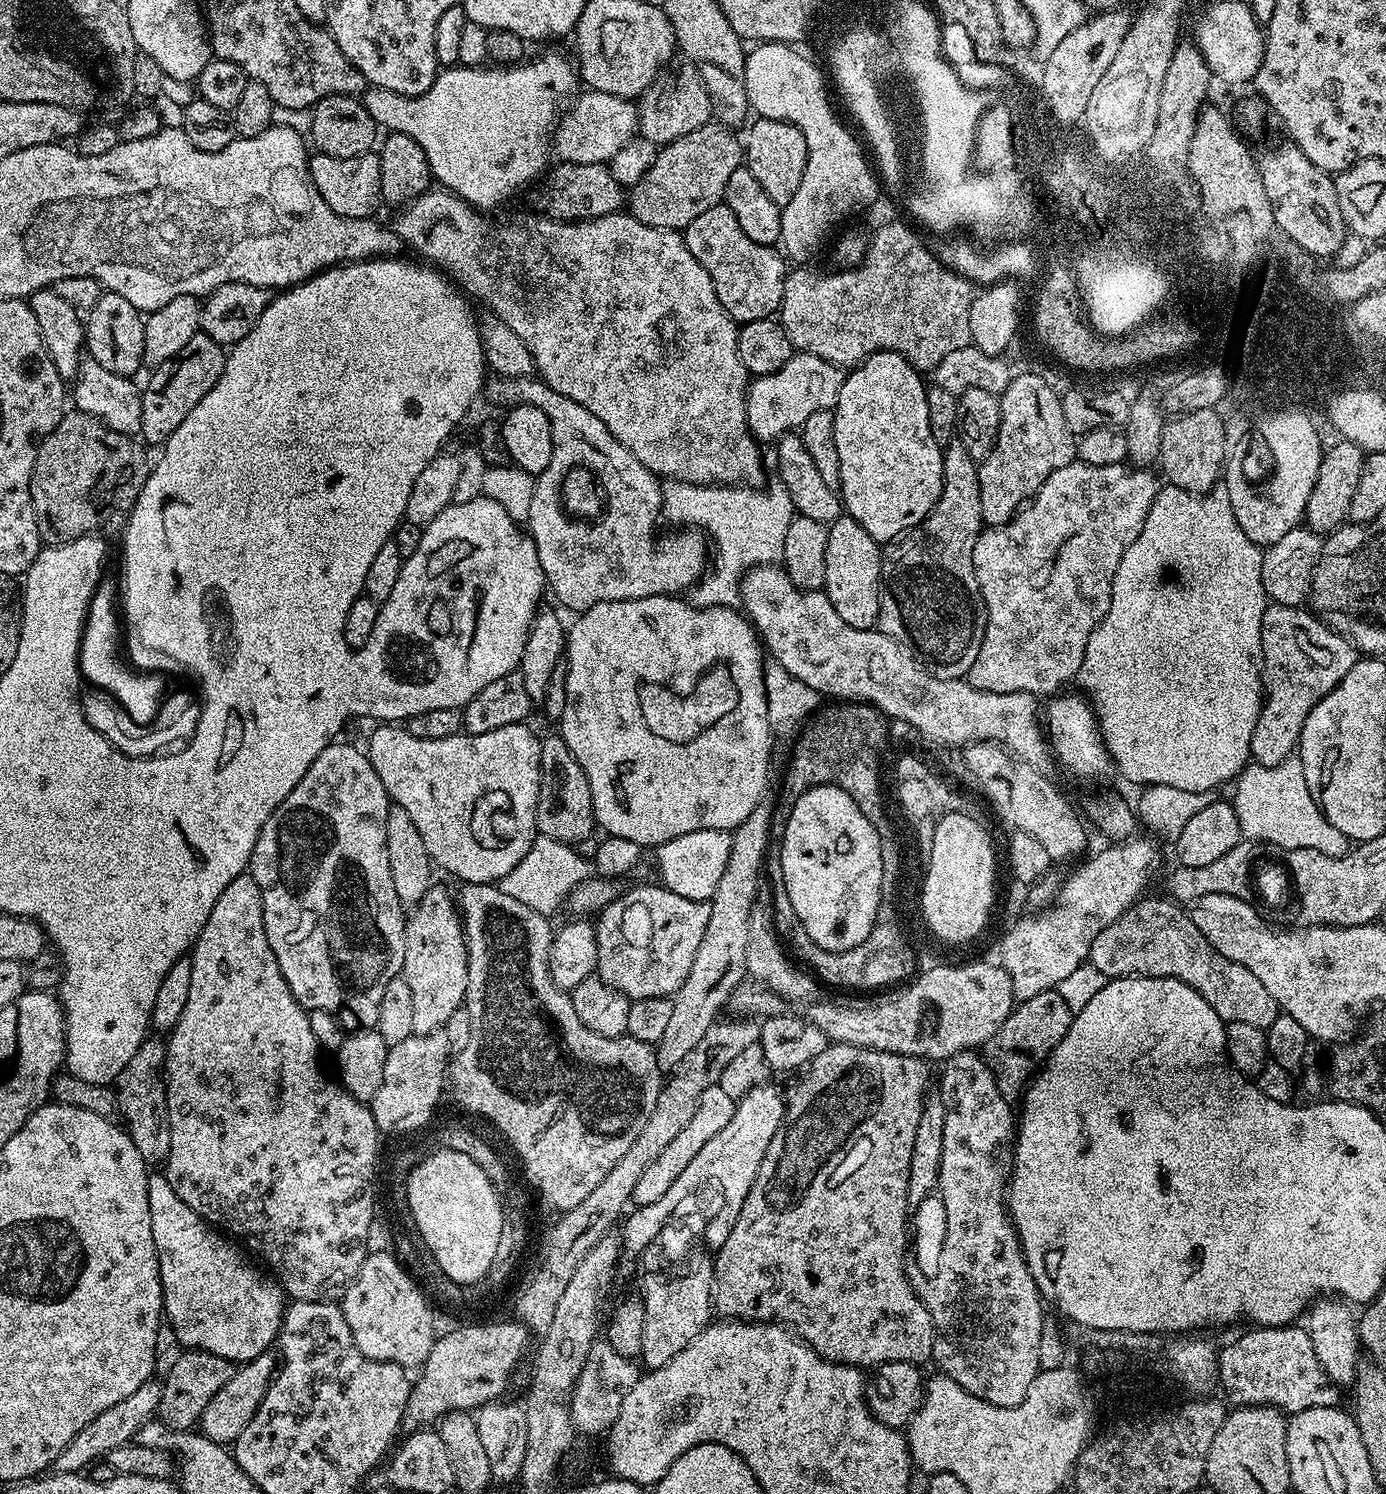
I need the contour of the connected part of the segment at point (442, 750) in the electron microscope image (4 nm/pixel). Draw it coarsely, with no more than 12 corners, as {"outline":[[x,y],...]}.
{"outline":[[523,723],[366,745],[433,865],[496,884],[536,831]]}

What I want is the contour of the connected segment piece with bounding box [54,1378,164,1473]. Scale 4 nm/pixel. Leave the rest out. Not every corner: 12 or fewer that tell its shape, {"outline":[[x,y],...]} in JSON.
{"outline":[[147,1380],[70,1438],[55,1471],[83,1473],[159,1413]]}

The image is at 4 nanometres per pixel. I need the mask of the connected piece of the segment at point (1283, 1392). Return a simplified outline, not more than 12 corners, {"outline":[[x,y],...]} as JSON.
{"outline":[[1304,1326],[1253,1327],[1219,1349],[1232,1406],[1341,1403]]}

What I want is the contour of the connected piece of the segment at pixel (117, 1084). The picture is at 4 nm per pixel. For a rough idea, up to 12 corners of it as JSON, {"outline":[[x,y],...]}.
{"outline":[[146,1038],[114,1081],[144,1163],[170,1154],[166,1044]]}

